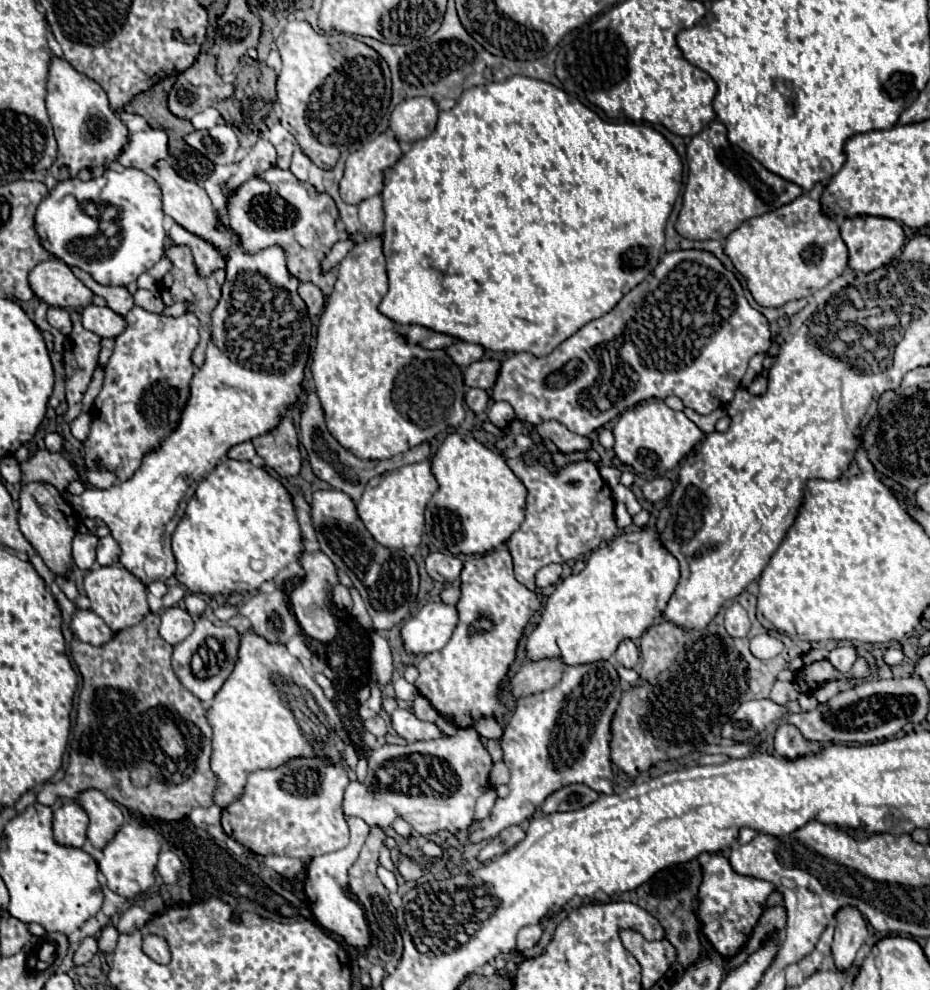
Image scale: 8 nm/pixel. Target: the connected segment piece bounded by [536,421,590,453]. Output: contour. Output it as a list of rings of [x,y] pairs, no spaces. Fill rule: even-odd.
[[[546,421],[546,423],[540,423],[536,427],[536,431],[542,435],[542,437],[548,437],[562,453],[572,453],[572,451],[578,451],[578,449],[588,449],[590,447],[590,441],[586,437],[580,437],[572,431],[568,431],[564,425],[560,425],[558,421]]]

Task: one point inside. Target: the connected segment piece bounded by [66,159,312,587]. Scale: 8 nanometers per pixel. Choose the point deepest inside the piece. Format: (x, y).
(261, 333)

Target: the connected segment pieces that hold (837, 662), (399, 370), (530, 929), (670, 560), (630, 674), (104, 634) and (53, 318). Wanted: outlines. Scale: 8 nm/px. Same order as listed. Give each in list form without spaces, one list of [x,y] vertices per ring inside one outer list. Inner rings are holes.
[[[838,645],[830,651],[828,661],[838,669],[838,671],[848,671],[856,659],[856,647],[854,645]]]
[[[368,239],[356,245],[340,263],[340,273],[332,295],[326,299],[320,315],[316,349],[312,353],[312,377],[320,399],[326,427],[332,437],[362,461],[384,461],[398,453],[406,453],[420,443],[432,441],[448,427],[456,427],[464,419],[464,383],[462,369],[442,351],[428,351],[406,343],[394,331],[394,321],[378,311],[388,291],[382,239]]]
[[[526,925],[518,931],[518,951],[524,951],[528,947],[532,947],[542,935],[542,929],[538,925]]]
[[[644,529],[640,533],[624,533],[612,543],[596,549],[584,571],[562,579],[552,595],[546,597],[540,621],[534,631],[526,637],[526,657],[530,661],[560,659],[564,665],[576,667],[596,661],[606,661],[614,655],[622,639],[640,639],[640,635],[662,615],[668,599],[672,597],[676,583],[680,579],[678,561],[658,543],[654,529]]]
[[[625,667],[617,668],[618,675],[621,680],[628,682],[631,685],[642,685],[642,681],[639,677],[639,671],[635,671],[635,669],[627,669]]]
[[[76,609],[72,619],[70,619],[70,631],[84,643],[92,643],[92,645],[104,645],[106,641],[112,639],[112,631],[110,627],[94,613],[94,611],[82,611]]]
[[[50,307],[48,309],[48,323],[58,329],[60,333],[68,335],[70,333],[70,313],[60,307]]]

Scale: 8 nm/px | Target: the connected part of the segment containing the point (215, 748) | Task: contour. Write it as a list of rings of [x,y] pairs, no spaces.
[[[252,629],[246,631],[246,633],[240,633],[240,647],[238,647],[238,661],[234,663],[234,669],[230,673],[230,677],[224,681],[222,689],[214,695],[214,701],[212,705],[206,709],[206,719],[210,721],[210,727],[212,727],[212,757],[210,757],[210,769],[212,773],[216,775],[216,789],[214,789],[214,803],[218,807],[226,807],[230,805],[232,801],[236,801],[244,789],[244,783],[246,783],[246,777],[248,773],[256,771],[256,769],[270,769],[270,767],[278,767],[282,765],[284,761],[292,759],[292,757],[326,757],[326,759],[332,759],[332,761],[340,761],[342,759],[342,749],[344,749],[344,731],[342,731],[342,725],[340,725],[340,719],[338,719],[338,711],[336,707],[324,697],[320,685],[314,681],[314,677],[302,667],[302,663],[288,653],[286,645],[282,643],[270,643],[266,641],[262,635],[254,633]]]

